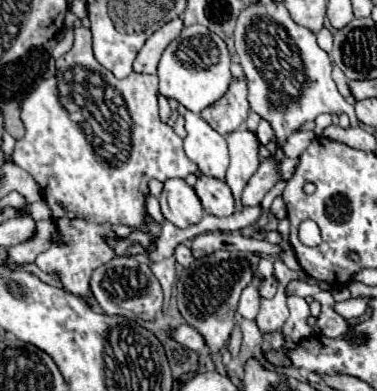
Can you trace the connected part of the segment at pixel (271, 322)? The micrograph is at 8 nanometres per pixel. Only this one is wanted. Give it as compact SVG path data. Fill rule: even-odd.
M281 287L273 299L261 299L261 309L257 315L257 327L261 333L281 333L283 323L289 317L285 299L287 295Z

